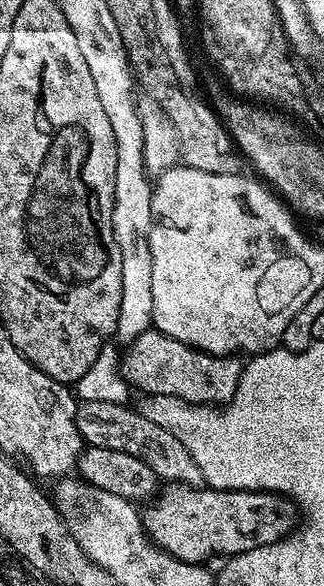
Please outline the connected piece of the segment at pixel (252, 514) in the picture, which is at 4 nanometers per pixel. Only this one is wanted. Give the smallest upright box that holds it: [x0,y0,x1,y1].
[142,483,300,563]

